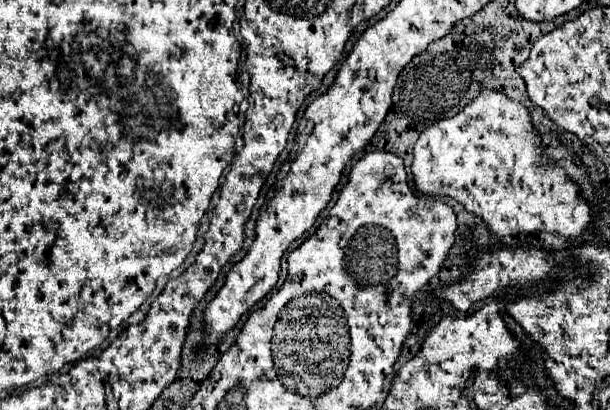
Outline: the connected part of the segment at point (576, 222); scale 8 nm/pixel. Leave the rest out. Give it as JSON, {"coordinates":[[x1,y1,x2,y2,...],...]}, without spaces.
{"coordinates":[[481,92,477,102,471,102,453,118,441,120,421,132,415,144,411,170,421,194,445,196,461,202,469,212,483,218,497,236,507,236,517,228,517,234,525,236,535,232,555,232,575,238,593,222,593,208,589,208,581,198,573,198,579,196,577,186,569,182,561,168,553,168,553,164,549,166,549,160,541,156,539,136,529,124,529,112,523,104,511,102,503,92]]}

